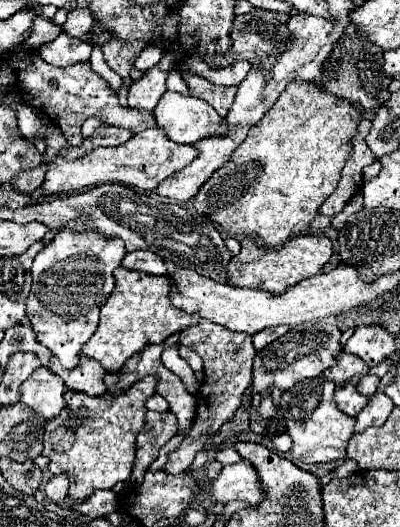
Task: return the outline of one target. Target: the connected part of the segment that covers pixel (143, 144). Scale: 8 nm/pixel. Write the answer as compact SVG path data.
M156 126L136 133L120 147L100 147L78 159L66 159L56 155L48 163L46 179L40 189L44 195L76 193L80 189L90 189L104 183L120 183L120 185L138 187L138 189L154 189L162 179L186 167L194 157L196 157L196 149L192 145L180 145L180 143L168 141L168 137L164 137L164 131Z

